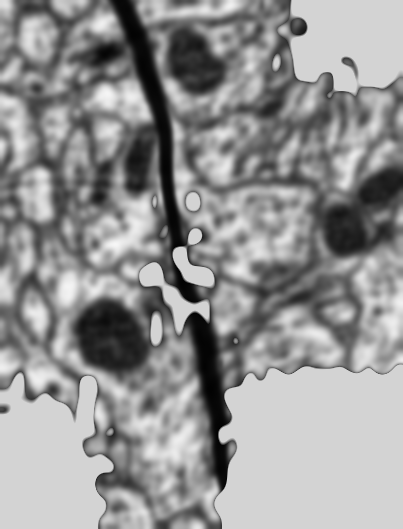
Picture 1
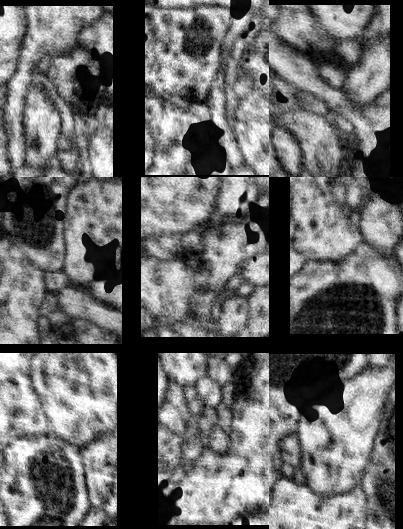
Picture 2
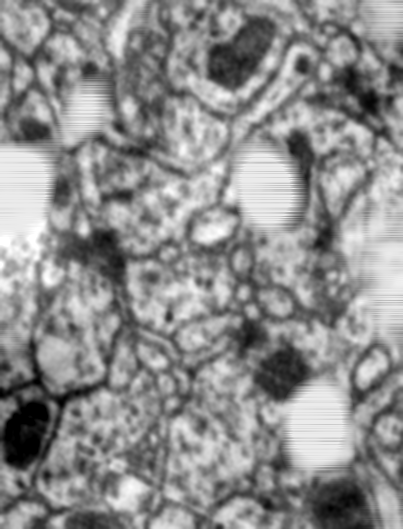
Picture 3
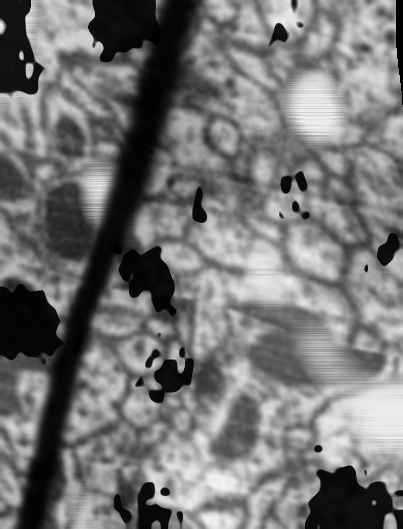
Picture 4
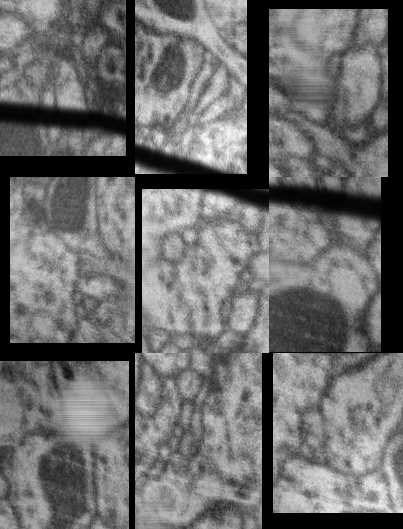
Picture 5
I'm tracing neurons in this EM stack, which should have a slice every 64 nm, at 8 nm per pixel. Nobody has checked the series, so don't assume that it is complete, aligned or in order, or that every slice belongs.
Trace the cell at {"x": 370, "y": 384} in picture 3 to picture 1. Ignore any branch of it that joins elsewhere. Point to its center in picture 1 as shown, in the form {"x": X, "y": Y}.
{"x": 35, "y": 316}

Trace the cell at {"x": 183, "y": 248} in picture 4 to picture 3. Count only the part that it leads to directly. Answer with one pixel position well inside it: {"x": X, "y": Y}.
{"x": 275, "y": 301}

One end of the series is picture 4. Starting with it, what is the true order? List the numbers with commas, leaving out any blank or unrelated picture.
4, 2, 5, 1, 3

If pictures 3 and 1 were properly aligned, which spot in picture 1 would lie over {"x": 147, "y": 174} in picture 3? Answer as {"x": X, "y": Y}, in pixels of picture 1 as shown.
{"x": 251, "y": 199}

